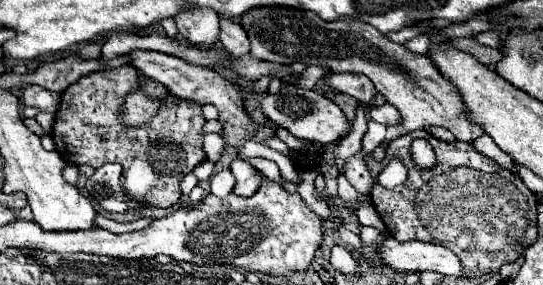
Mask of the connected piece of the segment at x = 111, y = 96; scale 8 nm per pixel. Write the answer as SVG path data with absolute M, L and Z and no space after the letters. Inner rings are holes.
M131 64L83 76L61 94L59 112L53 124L53 140L59 156L69 164L91 164L93 168L105 162L121 164L121 182L131 200L147 206L151 204L153 208L169 208L181 198L179 182L183 174L205 160L201 136L205 118L199 104L173 100L173 96L169 96L151 124L125 128L115 118L115 110L119 110L125 94L135 86L137 70Z

